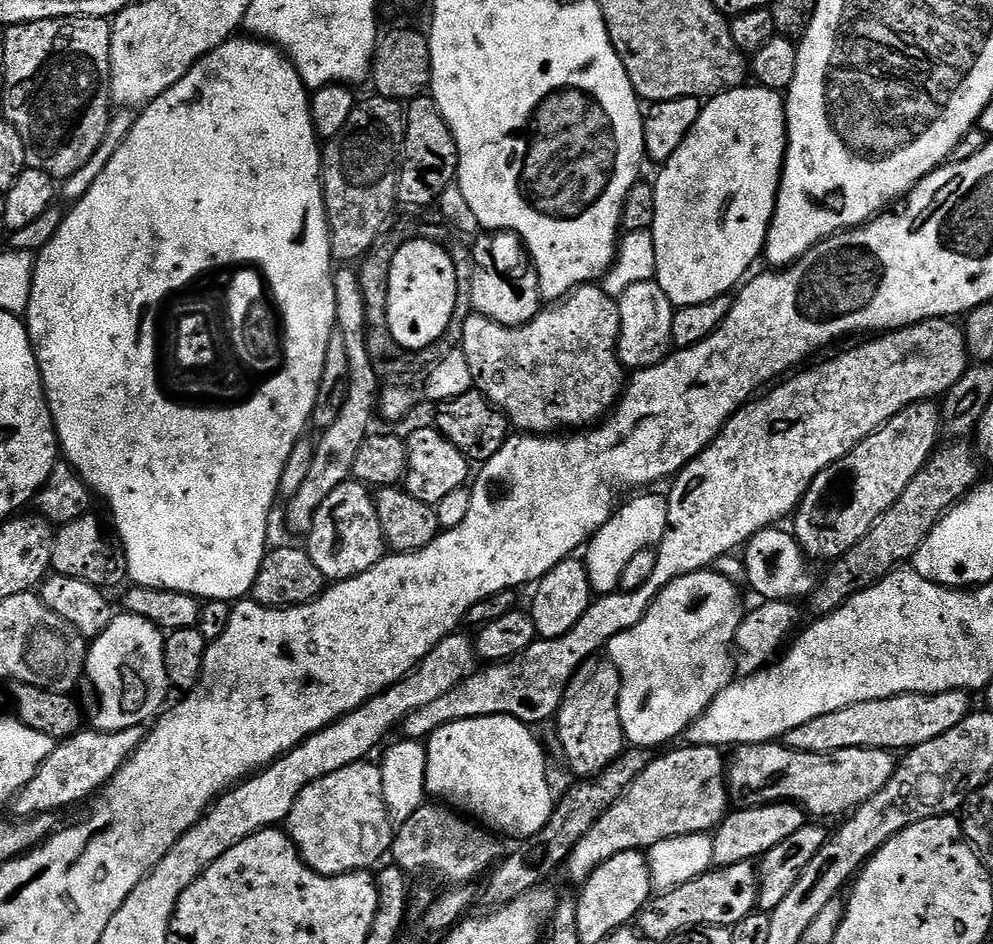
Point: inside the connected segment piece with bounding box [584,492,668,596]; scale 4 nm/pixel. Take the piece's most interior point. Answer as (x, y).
(634, 528)

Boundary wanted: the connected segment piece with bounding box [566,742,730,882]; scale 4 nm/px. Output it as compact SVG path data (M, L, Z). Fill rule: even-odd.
M699 742L689 743L689 748L676 748L673 747L671 750L673 752L665 751L663 754L665 756L657 755L653 759L652 763L646 766L640 774L638 774L631 785L627 788L627 792L624 793L624 796L621 797L616 804L610 806L610 810L606 812L601 818L599 818L592 828L589 830L589 833L586 834L584 838L573 848L573 852L568 856L566 863L566 871L568 870L568 876L572 880L577 880L577 882L583 882L590 878L590 874L598 866L602 866L602 862L606 862L610 858L614 858L614 854L622 854L623 852L635 852L637 850L647 850L652 848L658 842L663 840L674 840L682 836L699 836L701 834L711 833L713 830L720 827L724 823L724 819L729 815L730 807L730 780L726 775L726 764L724 768L724 756L719 747L713 746L711 744L702 744Z

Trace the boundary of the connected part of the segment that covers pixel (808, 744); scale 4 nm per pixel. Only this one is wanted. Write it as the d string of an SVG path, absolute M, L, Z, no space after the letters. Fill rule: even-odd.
M958 690L938 694L911 692L874 702L854 702L854 706L842 706L842 710L834 710L834 714L822 714L822 718L814 718L806 726L798 726L785 734L782 742L787 748L814 754L855 748L884 748L891 753L895 753L896 748L911 750L922 746L922 742L942 738L946 730L954 730L958 722L966 719L974 708L968 696L971 695L967 691Z

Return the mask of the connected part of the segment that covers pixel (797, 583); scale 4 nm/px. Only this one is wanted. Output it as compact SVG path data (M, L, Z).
M773 526L763 528L758 534L754 534L743 549L744 572L748 575L748 582L753 590L760 595L761 601L786 600L795 601L795 596L807 598L812 595L812 589L816 587L817 577L812 577L808 569L809 557L805 556L803 549L797 542L791 531L783 532L783 527Z

